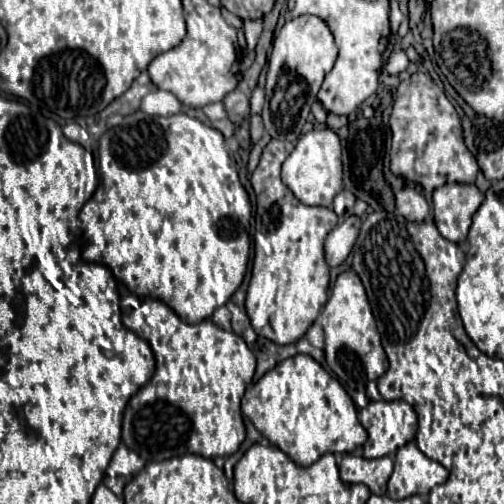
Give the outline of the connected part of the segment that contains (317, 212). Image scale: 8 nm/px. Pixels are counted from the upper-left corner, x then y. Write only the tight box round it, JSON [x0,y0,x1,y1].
[246,138,338,344]

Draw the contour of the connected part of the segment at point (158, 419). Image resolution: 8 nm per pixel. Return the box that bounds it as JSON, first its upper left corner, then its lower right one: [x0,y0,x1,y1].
[120,298,256,462]

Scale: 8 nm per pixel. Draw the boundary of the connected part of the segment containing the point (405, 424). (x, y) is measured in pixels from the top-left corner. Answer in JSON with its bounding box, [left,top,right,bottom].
[358,400,418,458]

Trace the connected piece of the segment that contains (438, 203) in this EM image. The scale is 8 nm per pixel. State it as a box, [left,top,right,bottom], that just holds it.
[432,184,484,246]

